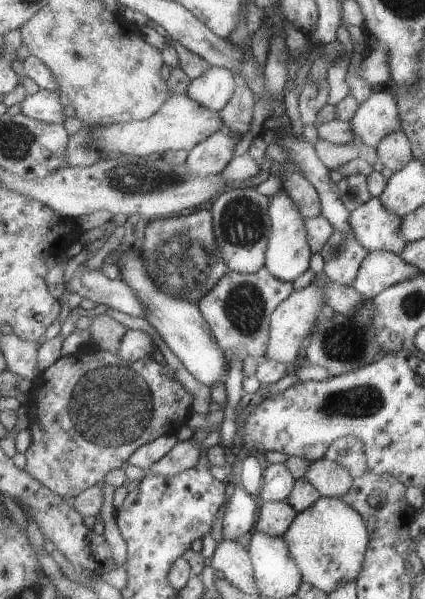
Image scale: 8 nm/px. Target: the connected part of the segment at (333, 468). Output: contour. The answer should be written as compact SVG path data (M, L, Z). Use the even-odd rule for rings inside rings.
M324 458L309 463L309 469L304 478L317 488L322 497L341 497L350 490L353 481L353 477L343 466L334 461L327 461Z

